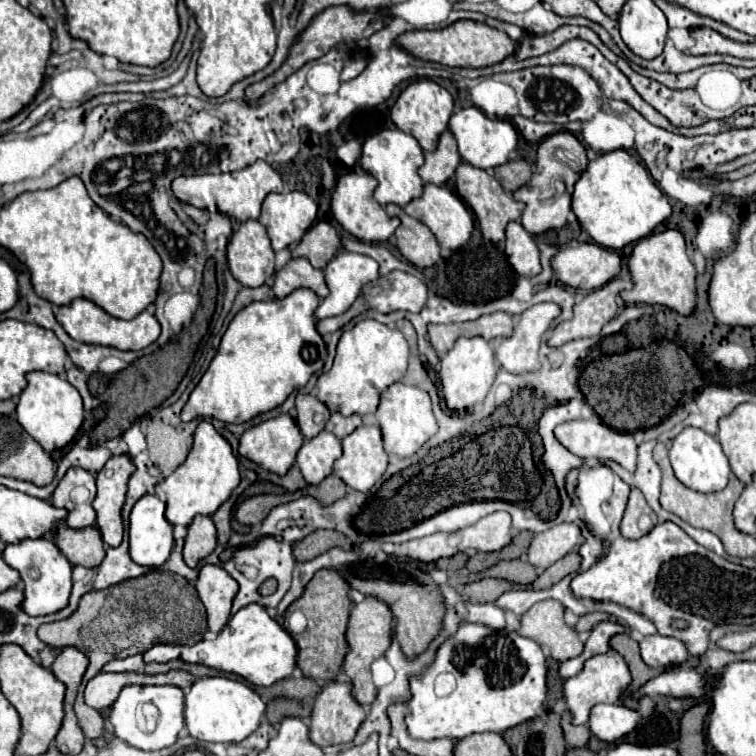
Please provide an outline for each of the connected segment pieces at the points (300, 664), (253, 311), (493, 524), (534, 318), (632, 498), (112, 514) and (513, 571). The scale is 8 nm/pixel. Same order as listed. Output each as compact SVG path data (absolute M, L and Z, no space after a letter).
M319 570L311 582L305 586L303 594L287 608L285 612L285 626L287 616L293 610L301 610L307 616L307 630L303 634L293 634L293 640L299 648L297 654L297 668L303 672L303 676L309 676L313 680L335 680L341 672L343 658L349 650L345 642L345 628L349 620L349 584L343 580L343 576L335 570Z
M299 288L281 300L251 302L241 312L237 312L235 318L231 320L227 332L223 334L221 346L219 346L215 358L211 360L207 372L203 374L203 378L191 392L187 404L183 406L181 420L191 422L193 418L209 416L209 418L217 418L223 422L241 424L241 422L255 418L261 412L273 410L275 406L285 402L285 398L293 390L305 386L309 382L309 378L323 368L325 358L327 358L325 342L319 336L319 332L315 330L313 312L317 306L319 306L317 294L307 288Z
M493 512L485 518L481 518L477 524L469 526L469 528L461 528L457 532L439 532L439 534L431 534L419 540L409 540L405 544L383 544L377 540L365 540L361 544L361 550L367 556L375 556L379 550L383 550L385 554L395 554L395 556L407 556L413 560L421 560L421 562L435 562L439 558L451 558L453 554L464 552L468 556L477 552L497 552L501 548L505 548L511 542L511 516L507 512Z
M543 302L543 304L535 304L531 308L527 308L521 316L519 316L519 322L513 330L513 334L509 338L495 338L491 340L491 346L495 350L495 362L497 362L497 368L501 366L503 370L511 372L511 374L527 374L527 372L537 372L541 368L539 364L539 344L543 340L543 334L549 330L551 322L559 316L559 308L557 304L551 304L551 302Z
M633 488L629 494L623 522L621 522L621 534L625 538L641 538L649 530L653 530L655 524L657 524L657 514L647 504L643 492Z
M113 456L97 474L97 498L95 498L95 512L97 512L97 526L101 538L107 546L117 548L123 540L123 520L121 508L125 504L127 494L127 480L133 474L135 466L131 464L129 456Z
M505 560L495 564L489 570L483 570L483 576L491 576L491 578L501 578L501 580L509 580L515 584L531 584L537 578L535 568L529 562L523 560Z

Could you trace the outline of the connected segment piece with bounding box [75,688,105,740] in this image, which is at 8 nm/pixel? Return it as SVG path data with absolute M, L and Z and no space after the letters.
M79 688L77 700L75 700L75 716L77 716L79 726L85 732L85 736L89 736L91 740L99 740L103 736L105 718L97 710L85 706L85 702L83 702L83 690L81 688Z

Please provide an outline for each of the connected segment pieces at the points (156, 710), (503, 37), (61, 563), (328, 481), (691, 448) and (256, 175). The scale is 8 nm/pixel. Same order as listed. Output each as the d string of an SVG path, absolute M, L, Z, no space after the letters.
M125 686L109 708L109 724L117 738L137 750L161 750L171 746L183 724L183 692L177 686Z
M457 20L455 24L439 30L411 30L401 34L395 42L399 48L403 48L415 58L439 62L443 66L461 66L461 68L493 66L497 62L503 62L507 56L515 52L515 42L505 32L473 20Z
M27 538L19 544L7 544L3 550L3 560L21 574L21 580L25 584L25 598L21 602L23 612L29 616L45 616L67 606L71 592L71 564L51 538Z
M335 474L327 476L327 478L325 478L321 484L317 484L317 486L307 486L307 488L305 488L305 494L311 494L311 496L319 498L319 500L325 502L325 504L331 504L331 502L343 498L345 492L347 492L347 486L345 486L343 480L337 478Z
M685 428L671 444L669 448L669 460L673 466L675 476L679 482L683 482L687 488L697 492L717 492L723 490L729 482L729 460L721 450L721 444L715 436L699 430L699 428Z
M257 160L255 164L235 170L235 172L225 172L225 174L203 174L203 176L179 176L173 180L173 192L179 200L185 200L197 208L205 208L209 212L223 212L229 214L237 222L245 220L255 220L261 214L261 204L267 194L271 192L281 192L283 190L283 180L281 176L263 160Z

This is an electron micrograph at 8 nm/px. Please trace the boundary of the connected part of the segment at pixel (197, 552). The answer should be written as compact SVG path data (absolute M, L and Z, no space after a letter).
M195 516L187 528L183 558L187 566L195 568L201 558L207 558L217 546L217 530L211 516Z

